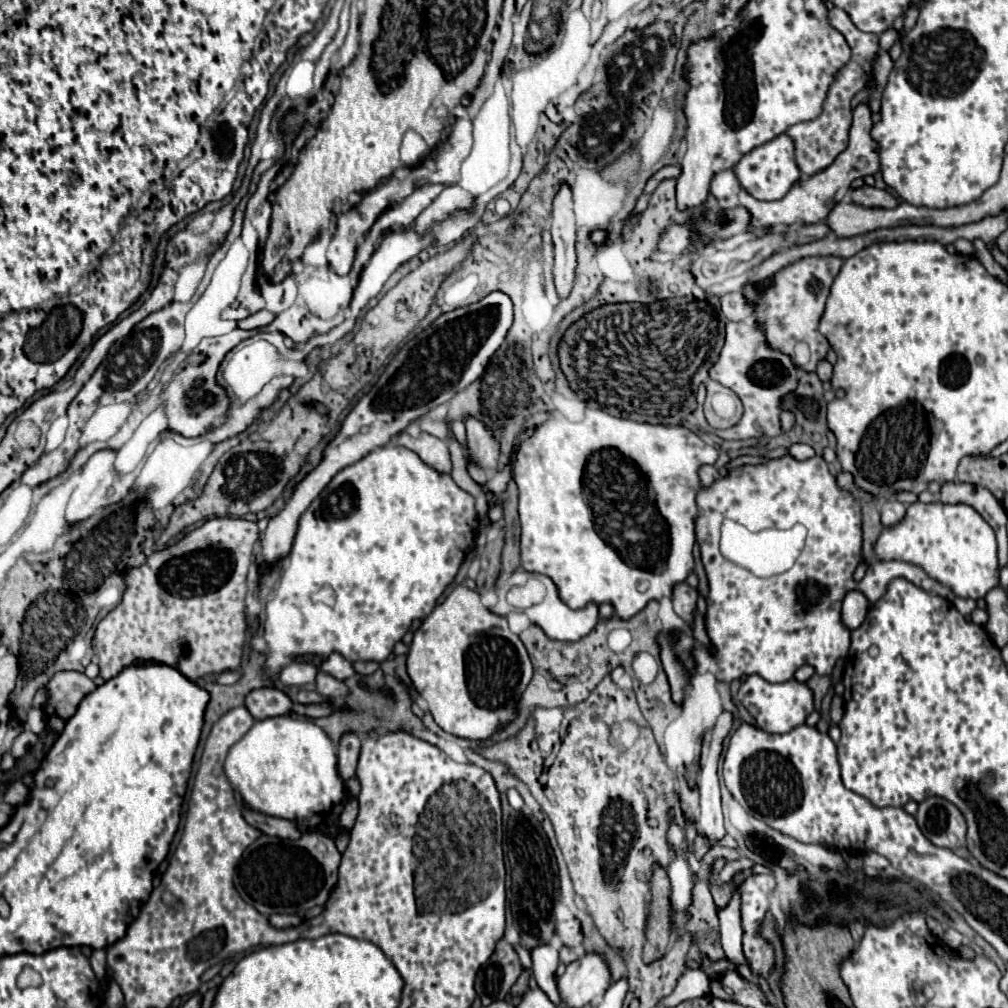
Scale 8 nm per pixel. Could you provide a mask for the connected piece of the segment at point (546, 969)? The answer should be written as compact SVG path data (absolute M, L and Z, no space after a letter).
M542 944L530 950L532 956L532 974L538 986L548 994L548 998L560 1006L560 992L556 984L556 968L558 968L558 952L550 944Z

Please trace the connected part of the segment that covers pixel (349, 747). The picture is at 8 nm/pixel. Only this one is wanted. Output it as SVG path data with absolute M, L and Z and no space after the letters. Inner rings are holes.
M356 734L342 736L340 746L338 746L338 774L342 776L344 782L354 778L358 756L360 756L360 740L358 740L358 736Z

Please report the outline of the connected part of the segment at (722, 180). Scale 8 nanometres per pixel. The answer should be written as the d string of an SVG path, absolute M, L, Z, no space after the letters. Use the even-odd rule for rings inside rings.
M726 170L726 172L718 172L718 176L714 176L712 184L710 184L710 192L720 200L720 198L728 198L730 194L736 194L740 190L738 178L734 176L734 170Z

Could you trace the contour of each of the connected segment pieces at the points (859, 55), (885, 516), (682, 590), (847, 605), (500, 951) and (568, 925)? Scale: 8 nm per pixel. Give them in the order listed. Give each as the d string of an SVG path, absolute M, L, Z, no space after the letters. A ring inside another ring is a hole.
M834 8L830 10L830 22L836 30L840 30L846 38L846 42L852 48L852 58L850 62L836 74L834 84L828 90L828 98L824 102L824 112L810 122L798 122L794 126L790 126L786 130L786 134L794 140L794 158L798 168L802 170L802 174L806 176L814 176L818 172L822 172L822 168L828 168L836 156L840 152L846 150L848 144L848 130L850 130L850 120L852 120L852 98L866 88L866 84L872 80L872 64L880 52L880 44L878 44L878 36L870 34L870 32L862 32L854 26L854 22L850 20L850 16L846 16L846 12L842 12L842 8Z
M886 500L880 506L880 512L882 512L882 524L884 526L894 526L904 518L906 506L902 502L898 502L898 500Z
M680 582L674 586L672 590L672 602L674 602L674 610L680 618L684 618L688 624L692 624L692 610L696 608L696 598L698 598L698 590L688 586L686 582Z
M848 592L844 598L844 606L841 608L842 622L846 624L846 628L856 630L864 618L868 614L868 600L862 592Z
M500 940L496 944L494 954L478 970L478 976L476 976L476 994L480 996L482 1004L488 1006L494 1000L506 998L520 972L522 972L522 966L520 966L518 954L506 940Z
M568 920L564 924L558 926L558 938L564 946L568 948L578 948L582 944L582 930L580 930L580 924L578 920Z

